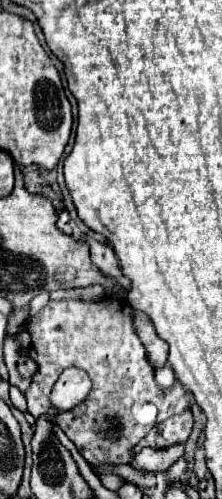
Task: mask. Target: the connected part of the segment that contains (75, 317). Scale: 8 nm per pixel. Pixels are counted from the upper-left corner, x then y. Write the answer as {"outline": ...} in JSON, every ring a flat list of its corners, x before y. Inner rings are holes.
{"outline":[[104,296,104,298,92,300,92,302,66,298,66,300,58,300,58,302,48,302,48,306,42,308,36,316,32,316,16,336,22,352,28,354,38,364,38,370,32,376,32,384,26,390,28,412,34,418,44,416,52,424,58,424,66,432,66,436,74,442,74,446,80,450,80,454,86,458,88,464,120,466,120,464,124,464,124,458,126,458,126,464,130,464,132,454,136,454,138,450,142,450,142,448,162,450,172,444,186,442,192,432,194,418,190,412,186,388,180,382,174,382,174,386,166,388,166,390,162,390,156,384,154,368,148,362,146,350,144,350,140,338,136,336,132,322,134,322,134,310,126,298],[68,366,86,370,92,380,92,390,84,402,80,402,78,406,74,406,68,412,60,412,50,404,48,396,50,396,52,384,58,380,62,370]]}

